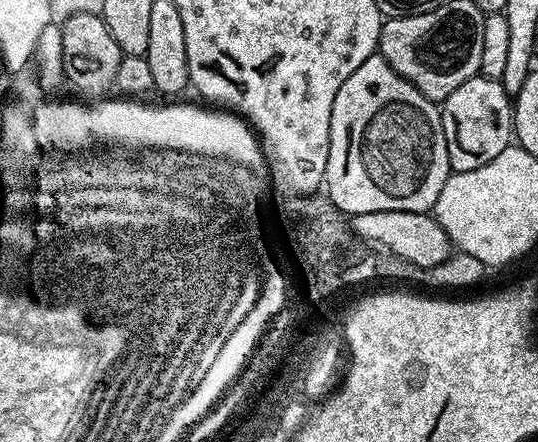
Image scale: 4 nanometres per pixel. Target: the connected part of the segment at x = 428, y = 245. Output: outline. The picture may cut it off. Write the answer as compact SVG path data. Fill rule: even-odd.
M373 211L357 213L349 221L352 231L360 242L372 241L375 245L384 245L386 252L393 256L419 265L424 271L433 270L453 252L449 235L441 223L430 212L417 211Z

